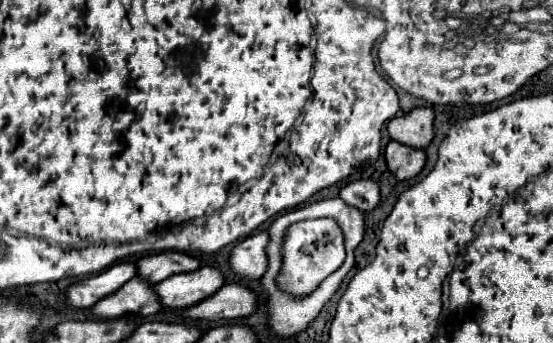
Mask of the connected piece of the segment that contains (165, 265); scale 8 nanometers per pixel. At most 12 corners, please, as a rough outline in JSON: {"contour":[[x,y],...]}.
{"contour":[[165,251],[137,261],[137,275],[157,283],[199,269],[199,259]]}

